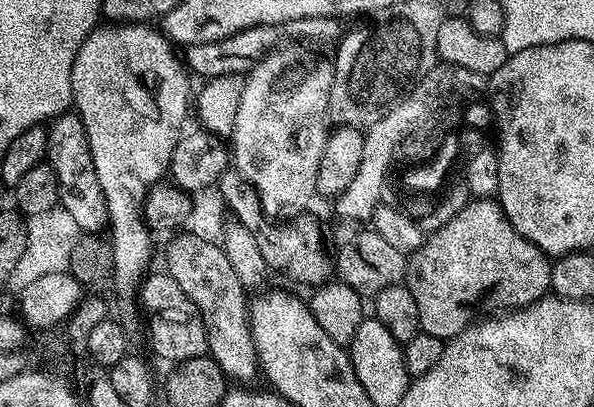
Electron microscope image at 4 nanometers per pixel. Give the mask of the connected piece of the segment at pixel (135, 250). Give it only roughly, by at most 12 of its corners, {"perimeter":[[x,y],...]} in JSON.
{"perimeter":[[99,25],[72,106],[108,200],[126,324],[151,269],[146,197],[191,79],[165,33]]}

